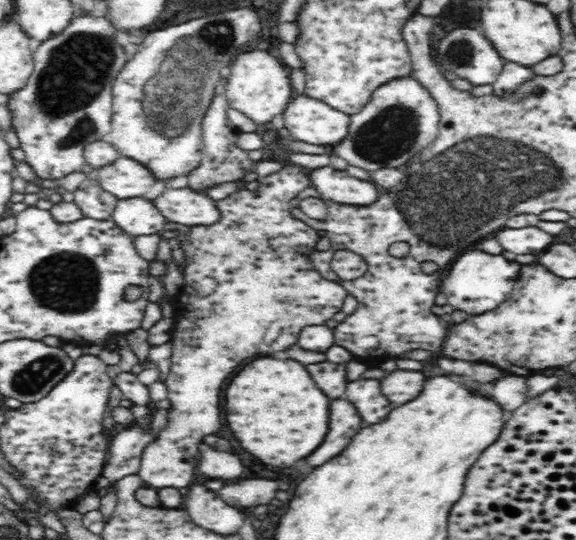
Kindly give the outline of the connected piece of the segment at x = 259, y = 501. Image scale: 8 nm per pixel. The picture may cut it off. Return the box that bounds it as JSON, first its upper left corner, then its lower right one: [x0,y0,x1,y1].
[217,480,278,506]

